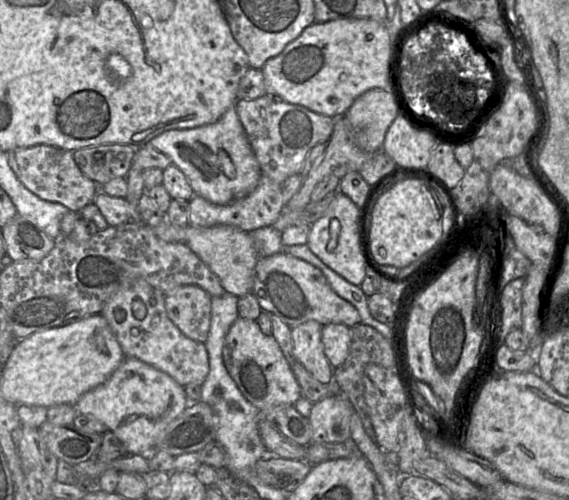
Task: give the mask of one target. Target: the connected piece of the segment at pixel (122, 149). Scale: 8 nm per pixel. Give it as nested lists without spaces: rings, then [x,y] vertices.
[[[100,144],[73,152],[81,172],[98,186],[117,177],[126,177],[135,148],[125,144]]]

